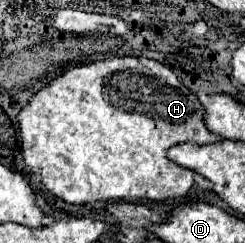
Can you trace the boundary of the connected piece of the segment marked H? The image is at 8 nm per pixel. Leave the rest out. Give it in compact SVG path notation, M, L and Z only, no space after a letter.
M125 56L87 62L53 78L17 114L21 156L53 196L71 204L123 198L177 198L189 192L195 174L167 160L167 150L181 142L209 144L223 140L205 128L201 112L197 96L181 84L169 66L157 60Z

